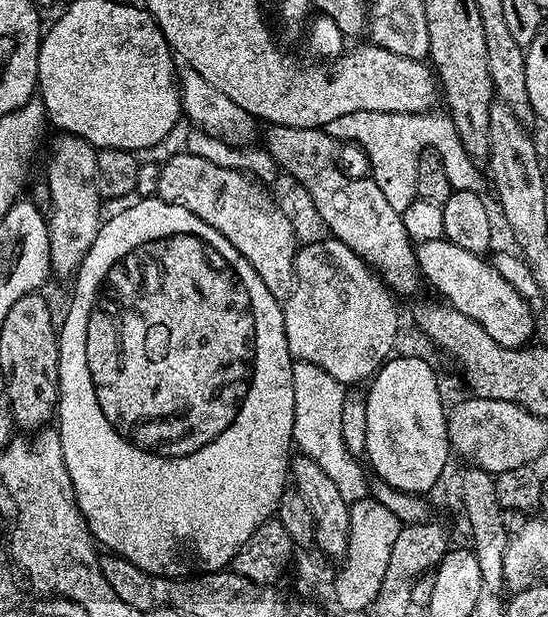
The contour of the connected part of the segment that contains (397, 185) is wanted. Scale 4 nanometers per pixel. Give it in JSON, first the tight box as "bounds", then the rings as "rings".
{"bounds":[324,110,488,212],"rings":[[[433,110],[422,111],[418,115],[375,111],[344,113],[344,117],[328,121],[324,130],[343,144],[355,143],[366,154],[366,159],[370,162],[369,174],[376,181],[376,185],[380,185],[388,205],[392,205],[392,209],[399,212],[408,209],[408,205],[412,205],[418,198],[416,165],[420,161],[420,153],[428,150],[435,151],[442,158],[448,181],[456,191],[485,192],[485,187],[486,190],[488,187],[487,176],[483,168],[464,149],[464,145],[460,145],[456,125],[452,125],[449,114],[434,114]]]}

